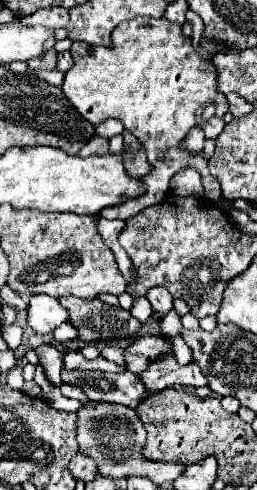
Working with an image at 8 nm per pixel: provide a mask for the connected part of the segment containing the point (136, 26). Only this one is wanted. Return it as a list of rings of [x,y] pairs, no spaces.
[[[138,16],[130,22],[122,22],[112,32],[112,48],[74,42],[70,54],[74,66],[66,72],[62,82],[62,92],[66,92],[70,104],[94,126],[108,118],[120,120],[124,128],[142,142],[148,152],[148,162],[154,168],[142,178],[146,192],[140,198],[126,200],[118,204],[118,208],[102,208],[102,218],[126,220],[142,208],[158,204],[168,192],[170,178],[184,168],[200,172],[208,200],[216,202],[220,198],[220,184],[210,174],[208,160],[204,156],[192,156],[192,152],[182,148],[182,142],[196,126],[196,112],[202,104],[212,102],[216,106],[216,116],[224,116],[228,112],[228,100],[216,90],[214,64],[196,54],[178,22]]]

